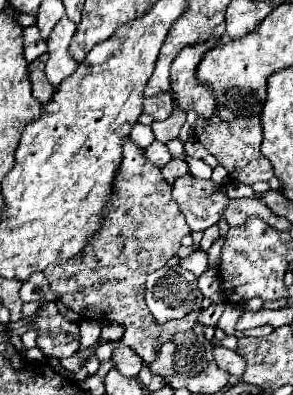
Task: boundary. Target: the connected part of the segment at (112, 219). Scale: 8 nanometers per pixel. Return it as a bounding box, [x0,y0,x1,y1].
[43,137,197,365]

